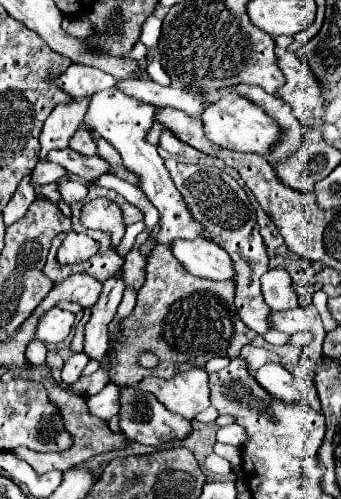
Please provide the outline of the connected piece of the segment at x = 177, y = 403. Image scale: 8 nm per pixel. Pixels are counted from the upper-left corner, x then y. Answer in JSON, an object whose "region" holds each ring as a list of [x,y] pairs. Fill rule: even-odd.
{"region":[[[190,369],[174,375],[172,379],[146,377],[138,383],[138,387],[154,393],[168,411],[178,413],[188,421],[192,421],[200,411],[204,411],[210,405],[208,373],[204,369]]]}

